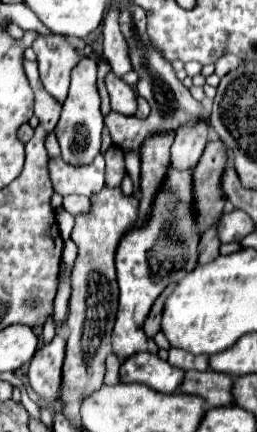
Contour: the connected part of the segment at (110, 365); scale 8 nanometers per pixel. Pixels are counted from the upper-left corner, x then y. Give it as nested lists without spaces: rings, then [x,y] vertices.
[[[110,353],[108,359],[106,359],[106,377],[104,377],[106,385],[114,385],[116,381],[120,381],[118,379],[118,369],[120,369],[120,359],[114,353]]]

